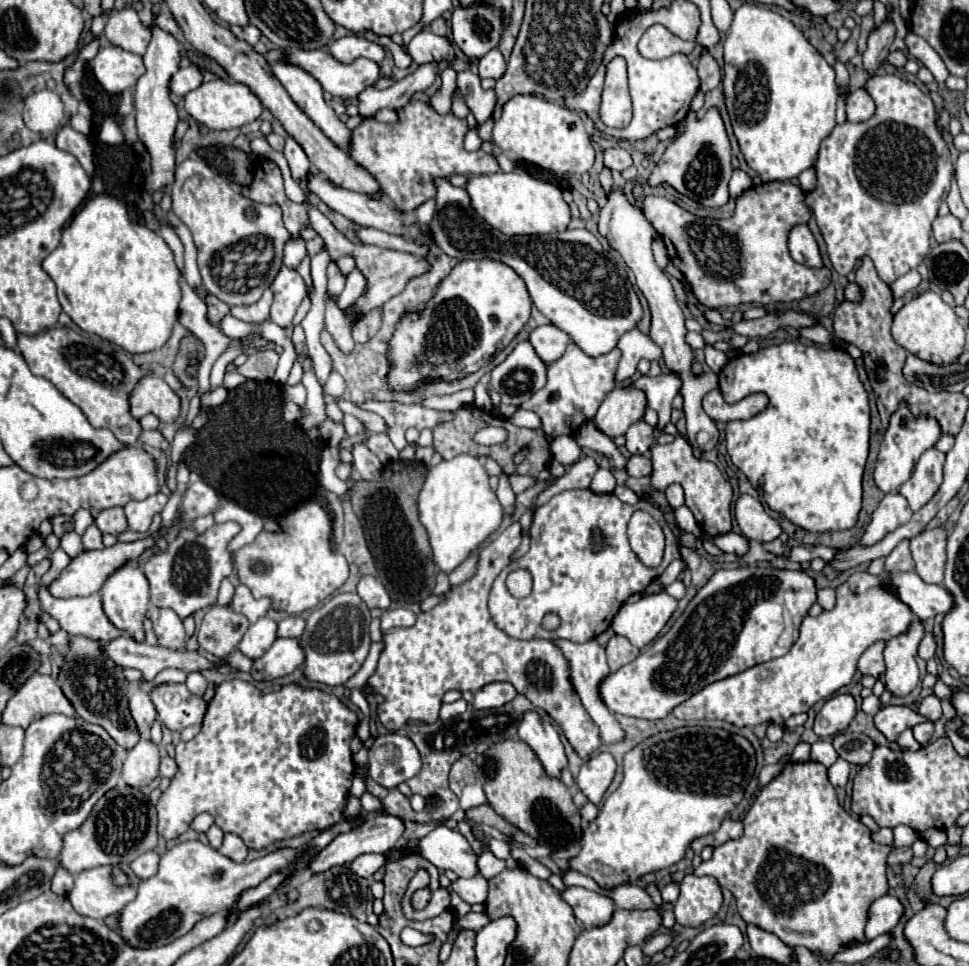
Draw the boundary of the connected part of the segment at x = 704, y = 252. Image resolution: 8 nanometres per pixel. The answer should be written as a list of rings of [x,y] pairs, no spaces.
[[[791,181],[761,183],[737,199],[733,217],[713,221],[695,217],[663,197],[647,197],[643,215],[667,245],[669,259],[683,273],[695,297],[711,309],[735,307],[741,303],[791,303],[817,293],[831,283],[829,269],[809,269],[791,259],[787,233],[791,225],[809,221],[811,213],[803,203],[803,191]]]

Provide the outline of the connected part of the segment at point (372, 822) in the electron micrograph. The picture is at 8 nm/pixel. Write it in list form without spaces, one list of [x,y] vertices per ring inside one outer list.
[[[377,813],[375,817],[367,819],[361,827],[357,827],[357,829],[353,829],[353,831],[349,831],[349,833],[337,835],[337,837],[331,841],[331,845],[327,845],[327,847],[311,861],[309,869],[313,869],[315,873],[321,873],[321,871],[327,871],[327,869],[331,869],[331,867],[335,867],[335,865],[347,865],[347,863],[351,863],[355,857],[359,857],[361,853],[383,853],[383,855],[387,855],[387,853],[395,847],[395,843],[399,843],[403,831],[405,831],[405,823],[403,823],[401,817],[389,815],[389,813]]]

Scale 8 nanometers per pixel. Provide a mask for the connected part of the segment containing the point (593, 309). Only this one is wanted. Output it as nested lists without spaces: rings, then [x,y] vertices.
[[[443,177],[435,179],[435,187],[437,187],[435,195],[437,211],[433,215],[433,221],[429,223],[429,237],[435,241],[435,245],[439,245],[449,257],[455,257],[459,261],[493,259],[509,265],[525,281],[533,305],[547,319],[551,319],[553,325],[565,331],[581,347],[581,351],[585,351],[591,357],[605,355],[617,345],[617,339],[625,331],[633,329],[639,323],[643,309],[625,275],[623,263],[611,251],[605,251],[605,247],[597,241],[593,233],[589,233],[587,229],[567,229],[555,235],[505,237],[497,229],[491,229],[487,221],[483,221],[483,217],[479,217],[479,213],[471,209],[471,197],[467,197],[467,191],[463,187],[453,187],[449,179]]]

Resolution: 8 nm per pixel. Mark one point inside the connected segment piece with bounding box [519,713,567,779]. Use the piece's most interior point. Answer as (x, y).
(540, 736)

